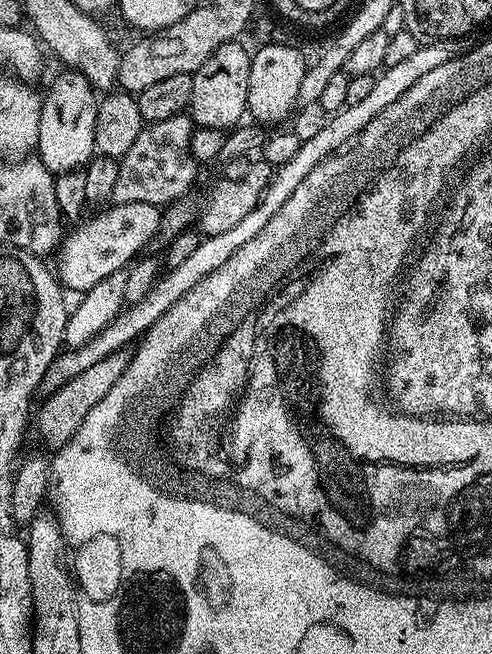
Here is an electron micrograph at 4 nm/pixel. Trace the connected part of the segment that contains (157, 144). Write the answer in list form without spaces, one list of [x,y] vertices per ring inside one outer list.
[[[185,113],[163,119],[162,122],[147,123],[130,150],[119,159],[113,203],[146,202],[164,206],[164,203],[173,203],[172,200],[186,195],[196,178],[195,165],[190,161],[193,131],[194,122]]]

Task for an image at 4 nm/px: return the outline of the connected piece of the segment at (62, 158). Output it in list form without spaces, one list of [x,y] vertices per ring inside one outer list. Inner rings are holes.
[[[64,70],[64,73],[53,82],[48,88],[48,93],[43,93],[42,103],[40,105],[40,121],[38,122],[38,142],[36,149],[40,157],[40,161],[49,168],[54,174],[61,172],[74,172],[83,169],[90,160],[92,160],[96,147],[94,146],[94,122],[96,121],[96,106],[98,103],[97,93],[94,91],[92,84],[78,71]]]

